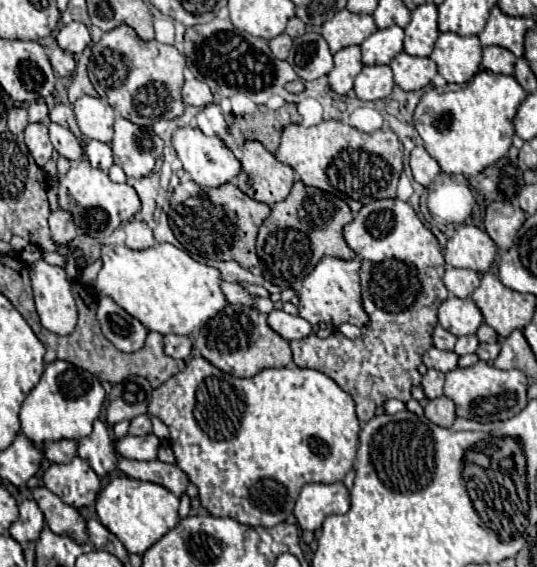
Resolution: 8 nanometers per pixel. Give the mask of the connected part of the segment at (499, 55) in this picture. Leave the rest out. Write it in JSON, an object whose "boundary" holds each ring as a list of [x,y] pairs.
{"boundary":[[[486,46],[484,48],[484,58],[482,58],[482,68],[496,72],[496,74],[512,74],[516,64],[516,56],[502,48],[502,46]]]}

